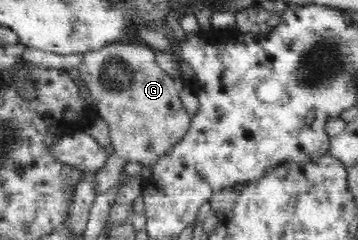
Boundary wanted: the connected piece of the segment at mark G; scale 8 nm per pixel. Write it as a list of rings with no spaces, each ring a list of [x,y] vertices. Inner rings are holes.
[[[110,43],[108,47],[100,47],[96,51],[90,51],[83,55],[81,64],[77,67],[81,79],[89,88],[98,115],[109,128],[109,136],[114,152],[109,155],[103,167],[95,171],[96,192],[103,194],[117,183],[124,172],[127,161],[137,161],[147,171],[153,163],[161,158],[171,147],[184,138],[189,129],[190,113],[182,106],[178,97],[178,89],[171,73],[164,71],[156,63],[156,51],[145,43],[126,45],[122,43]]]

